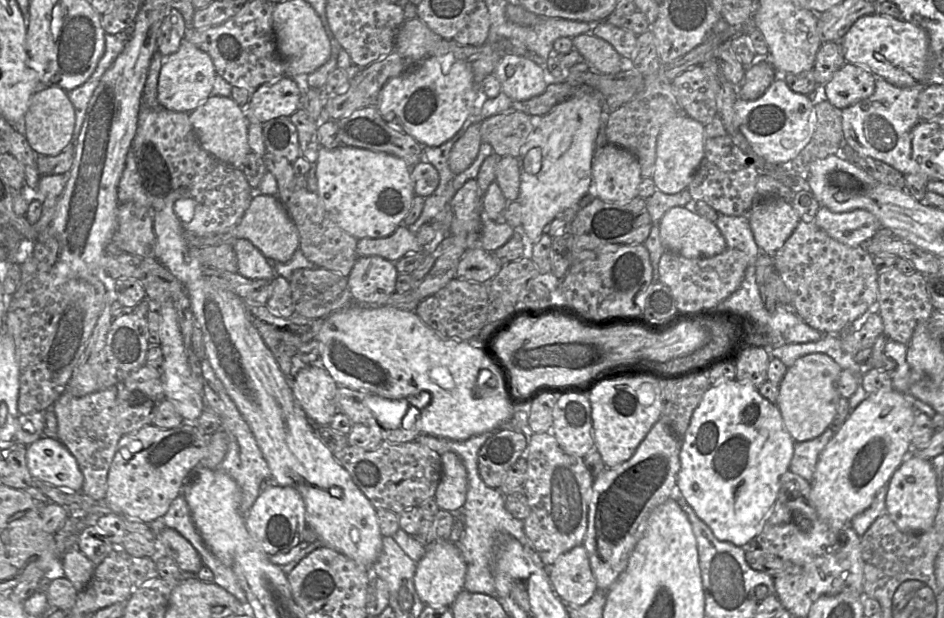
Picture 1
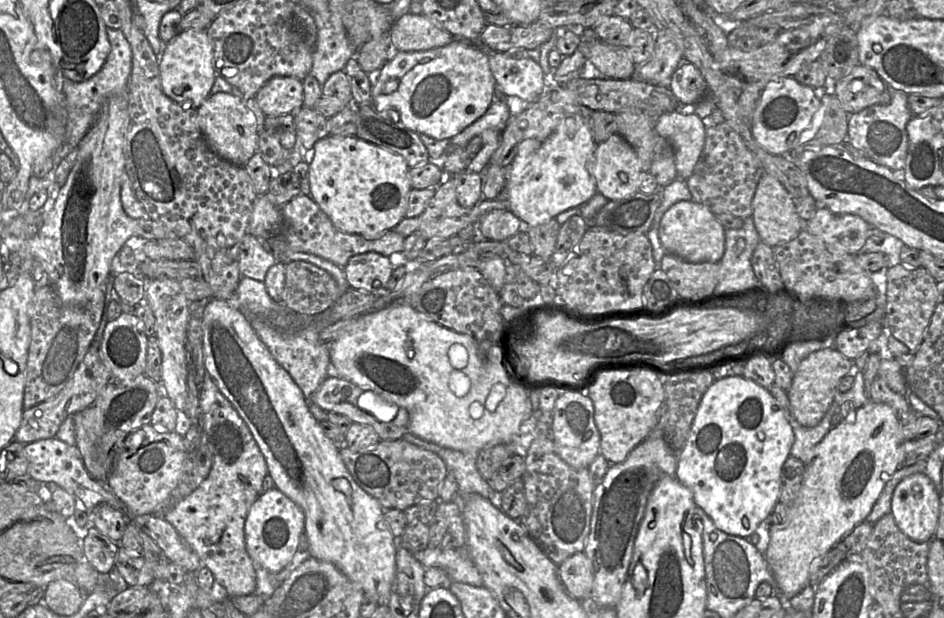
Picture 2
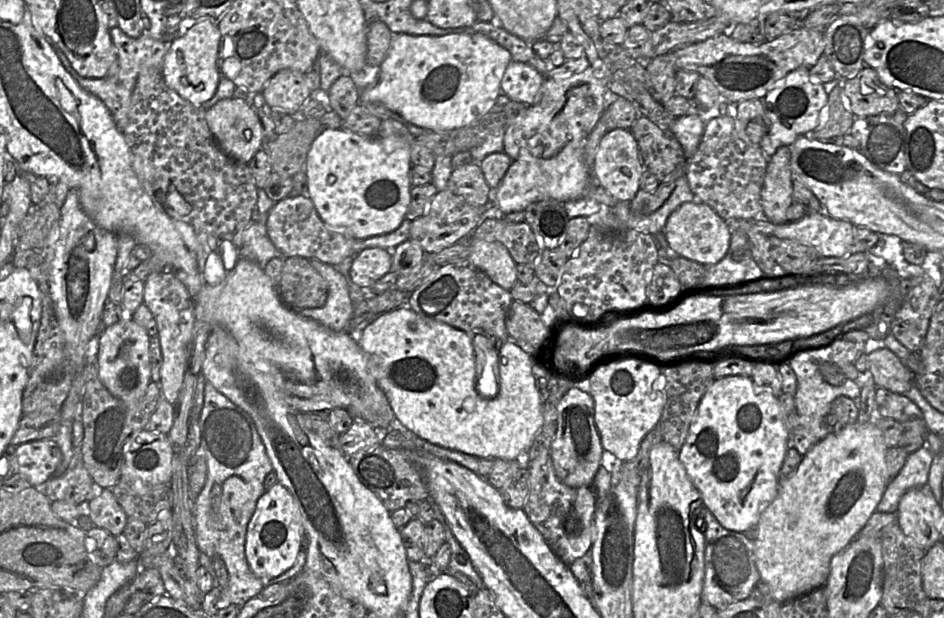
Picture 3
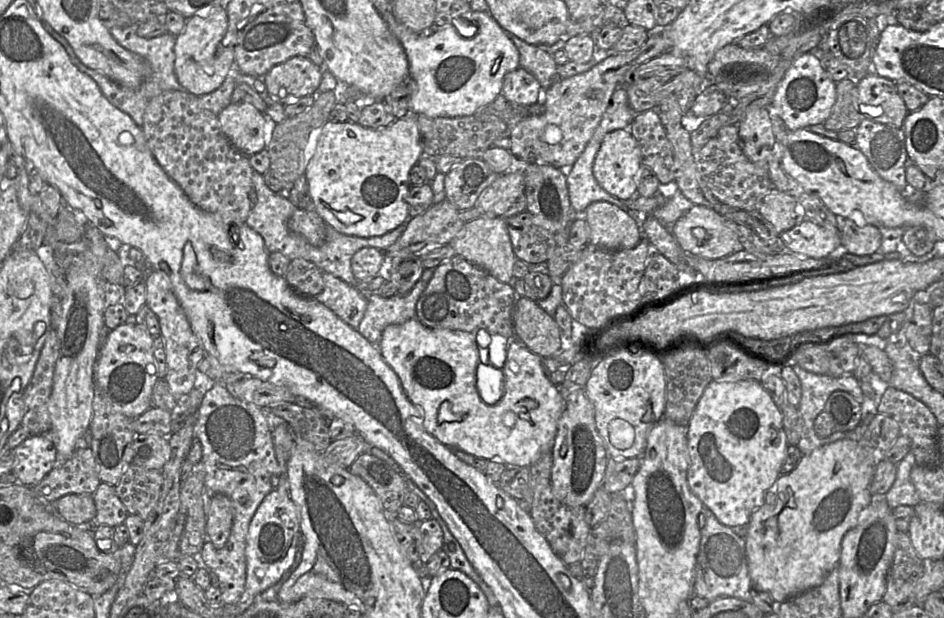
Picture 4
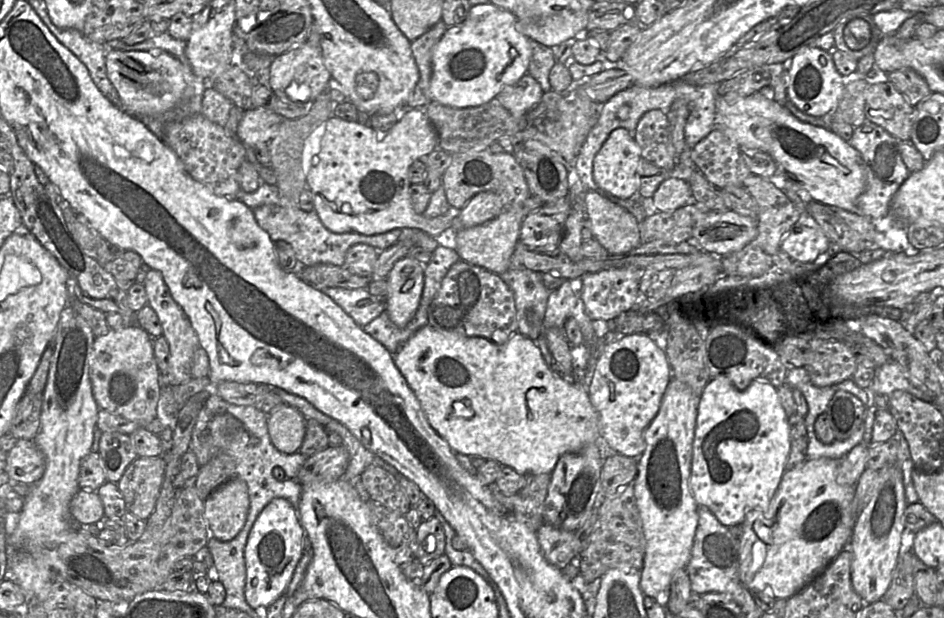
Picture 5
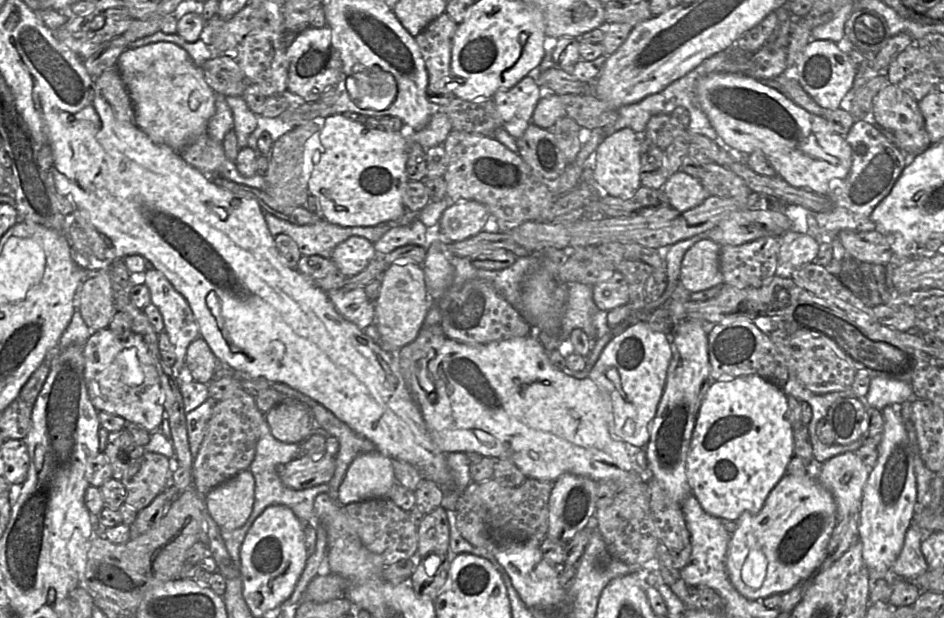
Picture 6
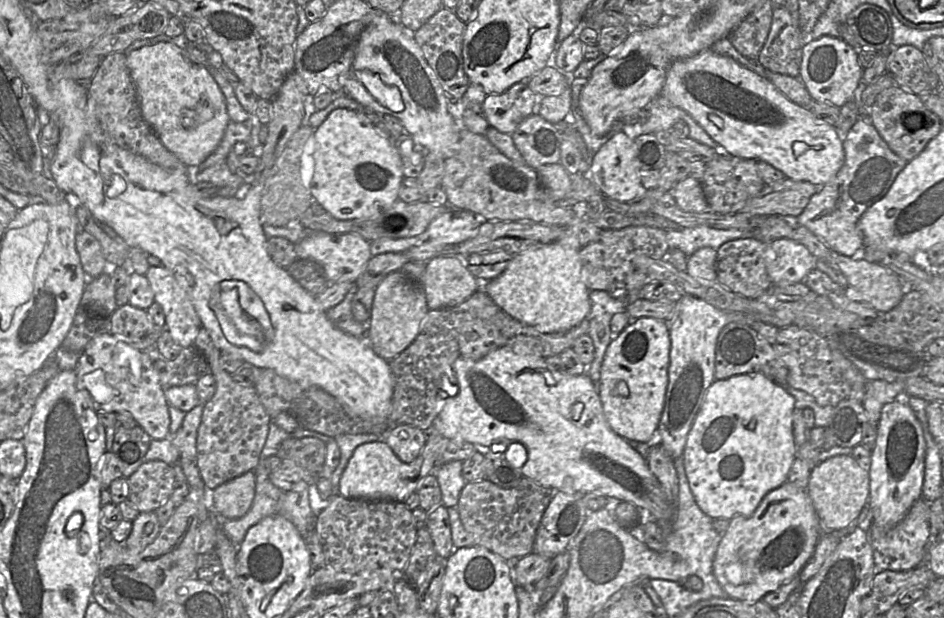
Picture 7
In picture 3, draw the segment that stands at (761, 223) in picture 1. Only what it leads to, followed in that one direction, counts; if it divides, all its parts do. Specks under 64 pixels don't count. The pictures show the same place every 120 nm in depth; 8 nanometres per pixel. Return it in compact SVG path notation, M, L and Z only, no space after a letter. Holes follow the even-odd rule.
M781 146L768 159L761 191L762 211L774 224L786 223L786 213L793 200L791 147Z

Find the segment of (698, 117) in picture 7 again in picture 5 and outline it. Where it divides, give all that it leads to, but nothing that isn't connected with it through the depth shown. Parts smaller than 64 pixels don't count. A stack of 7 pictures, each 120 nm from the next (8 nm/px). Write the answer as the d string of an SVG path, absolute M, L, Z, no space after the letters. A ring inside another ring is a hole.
M760 91L748 96L727 94L716 99L715 126L729 132L740 147L756 148L769 153L784 173L803 187L813 200L854 211L855 201L865 188L865 167L859 152L830 129L799 120L785 106Z

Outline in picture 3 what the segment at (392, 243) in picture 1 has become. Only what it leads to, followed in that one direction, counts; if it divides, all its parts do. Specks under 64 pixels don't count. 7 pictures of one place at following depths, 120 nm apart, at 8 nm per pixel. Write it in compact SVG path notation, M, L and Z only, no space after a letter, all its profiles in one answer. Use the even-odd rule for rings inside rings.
M307 195L286 197L276 202L269 212L267 234L282 253L283 258L299 256L315 258L323 263L338 265L354 255L354 242L358 241L338 230L329 228L320 218L313 201Z

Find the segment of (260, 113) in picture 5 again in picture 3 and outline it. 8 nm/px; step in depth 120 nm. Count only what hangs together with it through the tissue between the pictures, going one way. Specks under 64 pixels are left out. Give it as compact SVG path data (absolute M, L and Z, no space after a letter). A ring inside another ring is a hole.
M226 98L206 110L205 119L214 139L230 158L248 164L263 146L262 125L256 110L241 99Z

